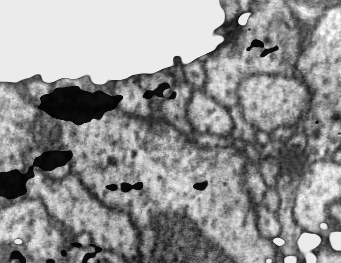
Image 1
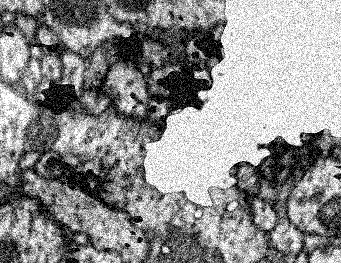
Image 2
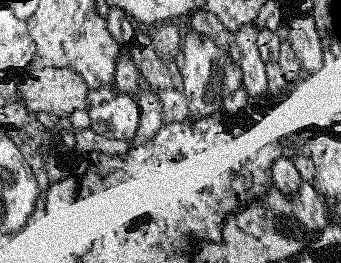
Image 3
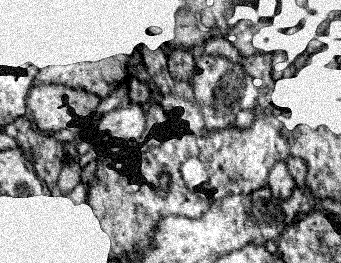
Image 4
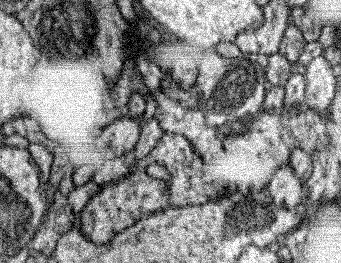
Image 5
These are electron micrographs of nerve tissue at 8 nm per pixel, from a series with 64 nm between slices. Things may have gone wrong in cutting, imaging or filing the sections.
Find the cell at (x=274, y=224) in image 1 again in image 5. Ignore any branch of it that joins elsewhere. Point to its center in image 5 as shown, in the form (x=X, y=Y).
(x=78, y=199)

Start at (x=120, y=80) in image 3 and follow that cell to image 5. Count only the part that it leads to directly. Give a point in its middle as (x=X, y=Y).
(x=138, y=106)

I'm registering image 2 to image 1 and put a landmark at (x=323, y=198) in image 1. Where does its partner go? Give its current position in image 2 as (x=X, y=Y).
(x=321, y=195)

